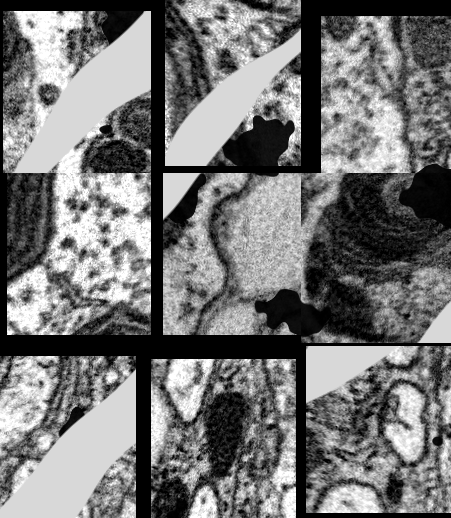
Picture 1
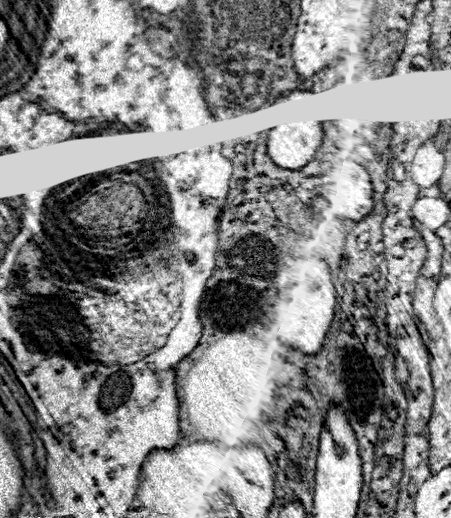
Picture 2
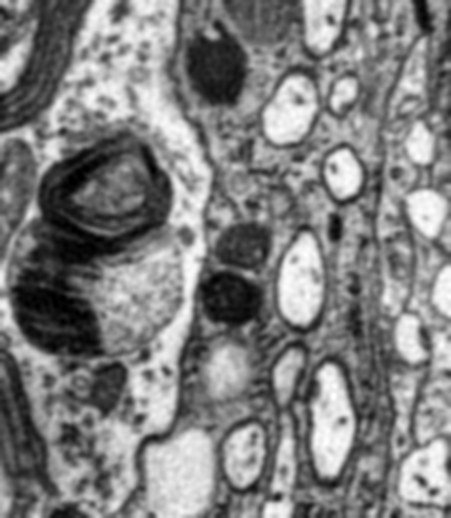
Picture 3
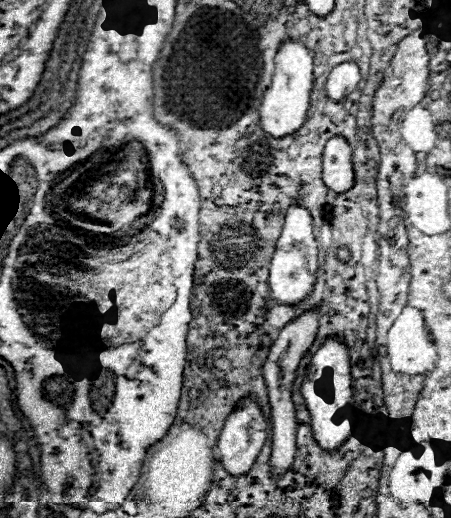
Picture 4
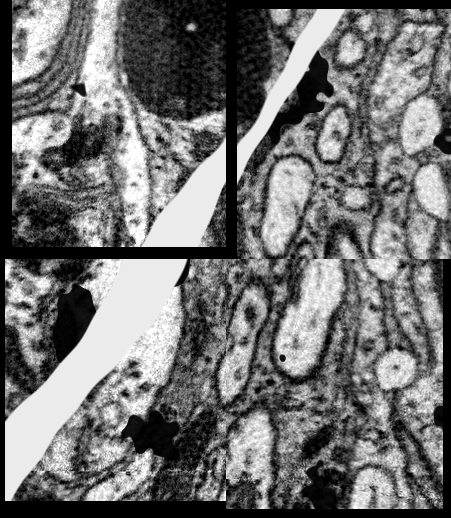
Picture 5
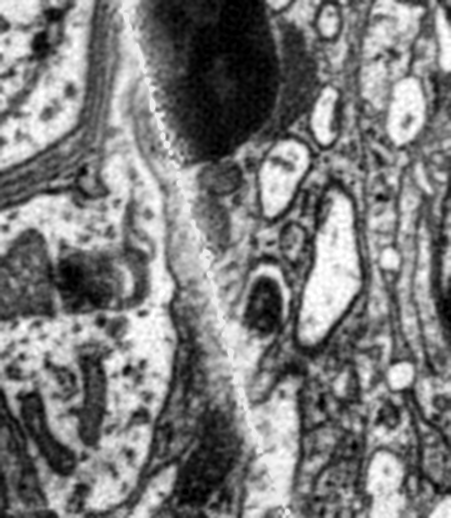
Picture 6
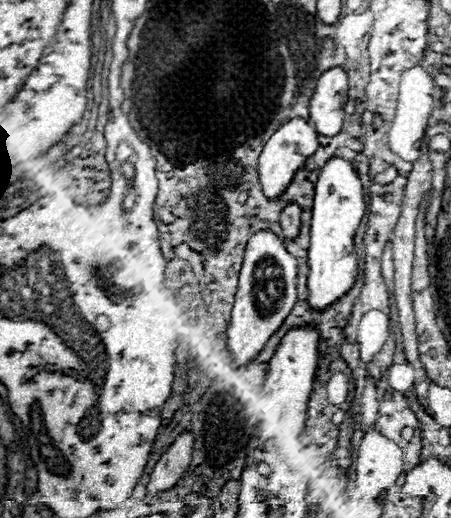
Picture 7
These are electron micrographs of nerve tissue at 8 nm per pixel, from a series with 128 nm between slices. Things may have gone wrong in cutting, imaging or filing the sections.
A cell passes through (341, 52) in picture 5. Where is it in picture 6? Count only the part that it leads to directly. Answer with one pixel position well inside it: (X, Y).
(328, 23)

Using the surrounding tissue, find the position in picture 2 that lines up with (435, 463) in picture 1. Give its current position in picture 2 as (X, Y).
(387, 245)

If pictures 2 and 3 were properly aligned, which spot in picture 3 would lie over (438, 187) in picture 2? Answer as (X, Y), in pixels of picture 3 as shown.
(434, 179)

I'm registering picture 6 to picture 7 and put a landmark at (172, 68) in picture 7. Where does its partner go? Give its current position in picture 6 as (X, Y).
(162, 72)

